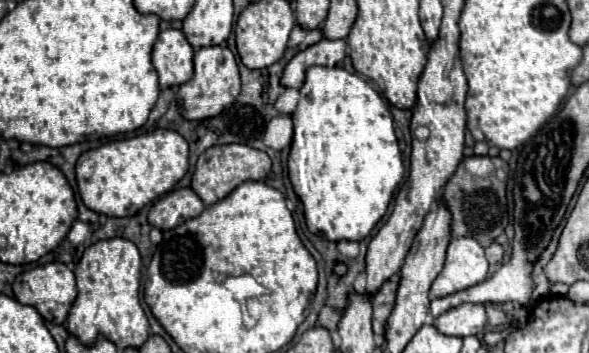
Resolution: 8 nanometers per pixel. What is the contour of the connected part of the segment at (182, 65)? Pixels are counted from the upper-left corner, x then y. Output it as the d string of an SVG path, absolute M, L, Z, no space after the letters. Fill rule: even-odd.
M162 30L152 48L152 64L158 72L160 86L172 88L188 82L194 74L192 56L194 50L190 48L180 30Z

